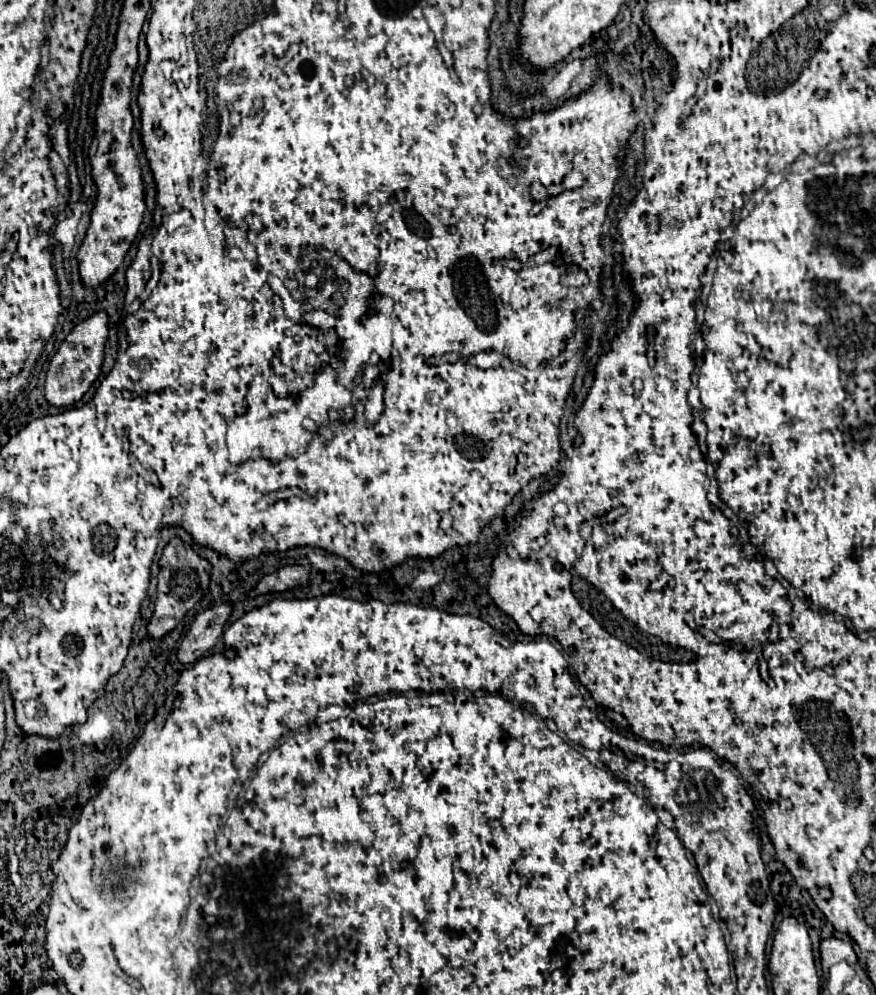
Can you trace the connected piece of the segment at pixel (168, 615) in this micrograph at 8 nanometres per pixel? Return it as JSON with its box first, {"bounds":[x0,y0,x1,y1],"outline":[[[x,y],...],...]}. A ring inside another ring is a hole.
{"bounds":[149,537,211,639],"outline":[[[173,537],[159,559],[159,589],[157,589],[157,601],[155,611],[149,621],[149,635],[159,639],[167,635],[175,625],[185,617],[185,613],[207,593],[209,589],[209,577],[211,577],[211,563],[197,555],[191,545],[183,543],[179,537]]]}

